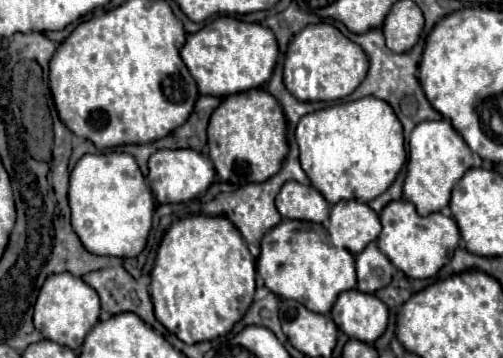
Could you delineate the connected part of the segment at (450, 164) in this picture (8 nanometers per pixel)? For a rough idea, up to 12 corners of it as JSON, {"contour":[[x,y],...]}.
{"contour":[[448,119],[408,141],[404,199],[444,209],[472,151]]}

